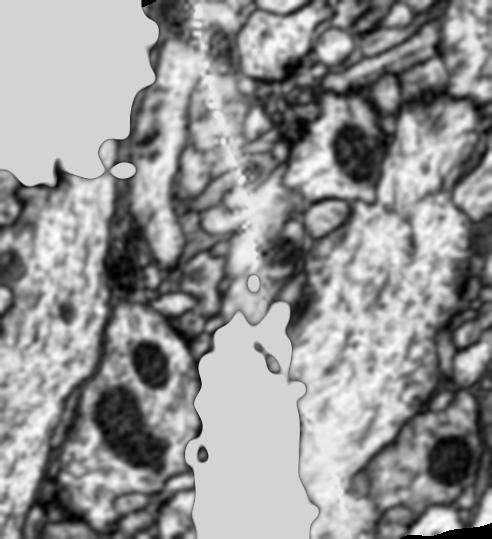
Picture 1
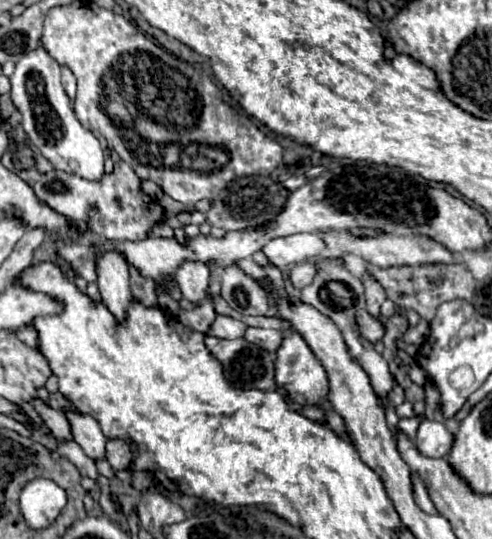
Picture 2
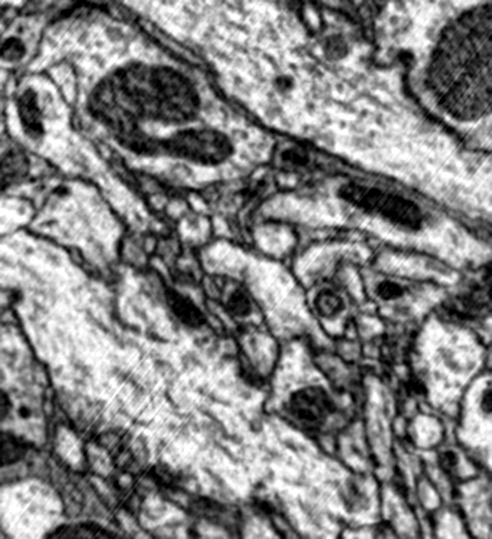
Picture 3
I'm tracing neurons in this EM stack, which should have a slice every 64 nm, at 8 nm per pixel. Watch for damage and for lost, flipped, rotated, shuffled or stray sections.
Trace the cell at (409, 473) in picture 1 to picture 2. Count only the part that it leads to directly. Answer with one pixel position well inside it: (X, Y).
(0, 354)

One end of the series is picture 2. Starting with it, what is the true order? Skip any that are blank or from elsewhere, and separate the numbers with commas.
2, 3, 1

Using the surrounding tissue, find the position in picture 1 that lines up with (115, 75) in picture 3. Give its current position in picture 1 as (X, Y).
(117, 457)

